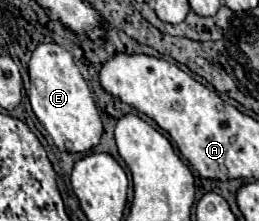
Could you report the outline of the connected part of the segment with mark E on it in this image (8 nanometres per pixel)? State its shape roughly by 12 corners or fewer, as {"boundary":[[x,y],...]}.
{"boundary":[[71,54],[29,62],[31,108],[61,152],[93,150],[101,124]]}

